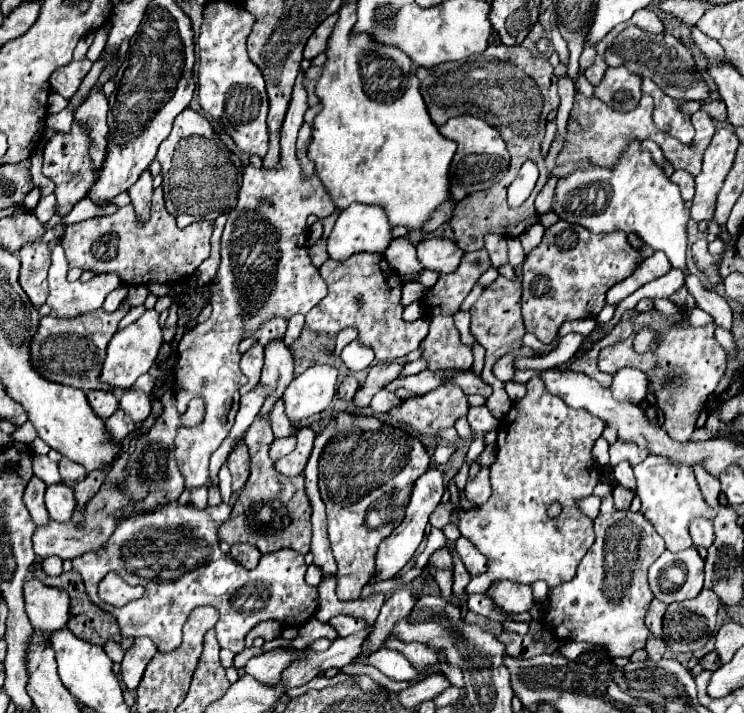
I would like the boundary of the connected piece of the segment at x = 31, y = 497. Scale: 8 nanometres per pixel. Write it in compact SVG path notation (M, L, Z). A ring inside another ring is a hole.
M36 476L28 482L26 492L24 492L24 504L36 526L44 526L50 522L48 510L44 506L44 492L46 492L46 484Z

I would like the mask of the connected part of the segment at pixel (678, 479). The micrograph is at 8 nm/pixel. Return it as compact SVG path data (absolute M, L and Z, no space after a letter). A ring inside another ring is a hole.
M648 456L644 462L634 466L634 474L636 474L636 496L642 502L640 512L646 516L646 520L654 524L656 532L664 538L666 548L670 552L692 548L694 544L688 532L690 522L694 518L712 520L712 516L716 516L716 512L712 512L712 508L706 504L698 488L694 470L684 468L684 464L672 464L672 460L668 460L666 456Z

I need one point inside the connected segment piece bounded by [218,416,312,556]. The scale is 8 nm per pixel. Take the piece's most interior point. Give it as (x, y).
(272, 512)

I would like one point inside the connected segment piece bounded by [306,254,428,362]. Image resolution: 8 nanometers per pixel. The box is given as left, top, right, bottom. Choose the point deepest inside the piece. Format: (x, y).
(364, 292)

